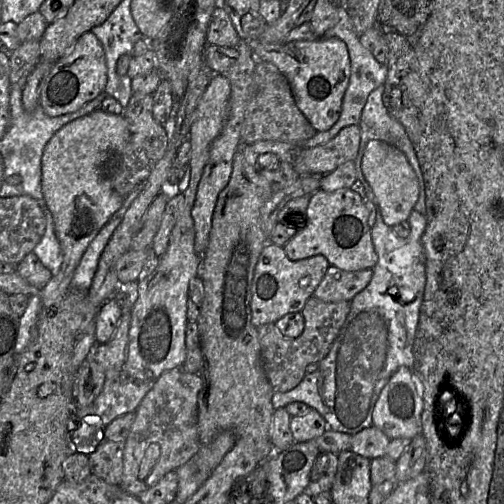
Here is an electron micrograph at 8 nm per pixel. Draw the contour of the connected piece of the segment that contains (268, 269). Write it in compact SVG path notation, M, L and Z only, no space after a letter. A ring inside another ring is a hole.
M268 242L259 256L253 276L252 324L259 328L276 323L286 314L301 312L307 301L314 296L329 267L330 263L322 255L292 261L287 257L283 247Z

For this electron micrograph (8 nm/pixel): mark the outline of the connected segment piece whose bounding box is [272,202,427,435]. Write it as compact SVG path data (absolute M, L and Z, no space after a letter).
M378 202L374 206L376 221L371 231L378 261L372 269L370 283L351 301L351 309L343 327L329 353L319 363L317 371L312 374L307 373L294 389L284 393L275 392L272 397L275 410L286 408L293 402L304 402L323 416L329 429L350 435L373 425L373 410L382 389L398 368L410 364L426 287L426 267L422 247L422 235L427 226L426 216L413 210L407 220L411 229L410 236L402 239L392 227L384 223Z

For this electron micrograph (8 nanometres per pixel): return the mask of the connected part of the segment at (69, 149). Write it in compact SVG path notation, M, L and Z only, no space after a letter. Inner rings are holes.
M96 109L75 119L59 129L44 148L41 162L41 187L45 202L52 213L56 236L59 240L63 262L59 272L49 280L39 296L45 308L58 306L71 290L71 280L77 265L92 240L122 207L124 197L111 185L105 175L105 166L111 156L124 151L130 141L127 121L122 115Z

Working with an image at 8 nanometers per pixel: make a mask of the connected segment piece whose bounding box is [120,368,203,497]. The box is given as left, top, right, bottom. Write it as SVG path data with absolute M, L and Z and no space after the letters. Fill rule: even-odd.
M182 368L172 369L162 374L153 384L153 387L142 399L136 410L135 421L132 424L130 433L125 442L124 456L123 456L123 475L120 486L129 494L139 496L148 487L156 483L165 474L170 471L177 470L180 466L187 463L199 450L200 441L198 435L198 395L202 389L203 381L200 374L192 374L185 372ZM151 444L158 444L160 447L160 455L148 473L146 479L139 478L140 464L144 457L146 449Z

